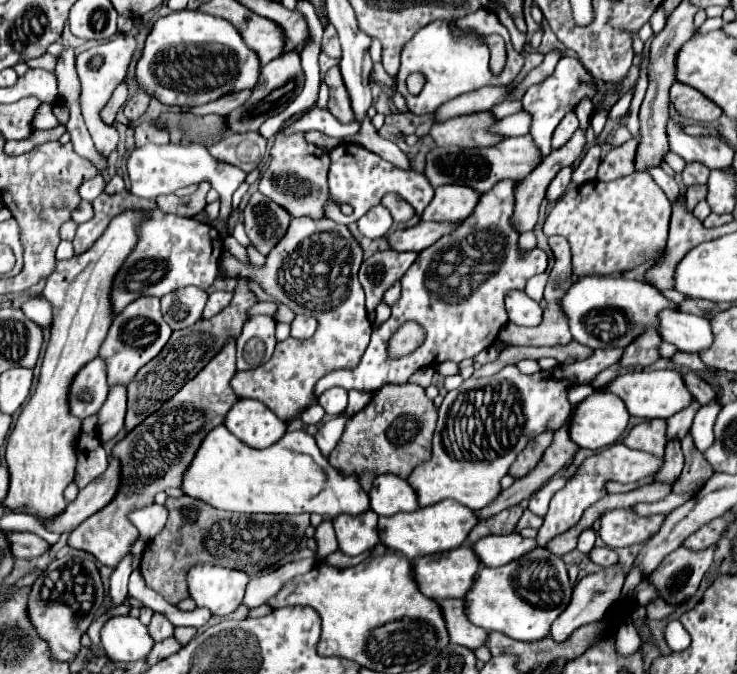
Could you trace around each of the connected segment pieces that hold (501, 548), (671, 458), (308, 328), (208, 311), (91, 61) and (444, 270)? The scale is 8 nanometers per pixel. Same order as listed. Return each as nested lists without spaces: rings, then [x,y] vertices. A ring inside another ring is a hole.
[[[510,533],[484,537],[472,549],[482,565],[502,567],[506,563],[512,563],[514,559],[520,559],[522,555],[526,555],[526,551],[532,551],[534,547],[538,547],[536,539],[524,539],[518,533]]]
[[[672,441],[670,445],[666,445],[664,463],[654,473],[654,481],[656,483],[672,483],[682,473],[682,467],[684,467],[684,455],[682,455],[682,449],[680,449],[680,443]]]
[[[296,315],[296,319],[292,321],[292,337],[296,339],[308,339],[314,335],[318,327],[318,321],[314,317],[306,317],[306,315]]]
[[[212,291],[208,297],[208,303],[204,307],[204,317],[214,317],[216,313],[220,313],[228,303],[232,301],[232,293],[230,291]]]
[[[118,35],[114,41],[108,41],[106,45],[98,45],[92,47],[84,53],[80,53],[76,57],[76,69],[78,69],[78,77],[82,83],[82,95],[80,95],[80,103],[82,103],[82,113],[88,125],[88,131],[94,139],[94,145],[98,147],[98,151],[102,155],[110,155],[116,145],[118,145],[118,131],[114,129],[114,125],[106,125],[100,117],[100,111],[106,107],[106,103],[110,101],[114,89],[126,79],[128,73],[128,65],[134,57],[136,51],[136,39],[132,35]]]
[[[500,181],[492,191],[482,193],[474,213],[464,219],[460,229],[418,255],[400,281],[402,297],[392,307],[392,317],[372,331],[370,345],[360,365],[356,369],[340,369],[324,375],[316,385],[316,395],[322,395],[324,389],[330,387],[370,393],[386,383],[408,383],[410,375],[422,367],[442,361],[460,363],[496,341],[498,331],[508,323],[504,307],[508,291],[524,291],[526,281],[532,275],[544,273],[548,267],[548,255],[542,249],[536,247],[524,257],[520,257],[516,249],[516,237],[508,227],[508,217],[514,209],[514,185],[514,181]],[[406,321],[416,321],[424,329],[426,337],[422,347],[410,355],[402,355],[402,359],[390,359],[388,343]]]

